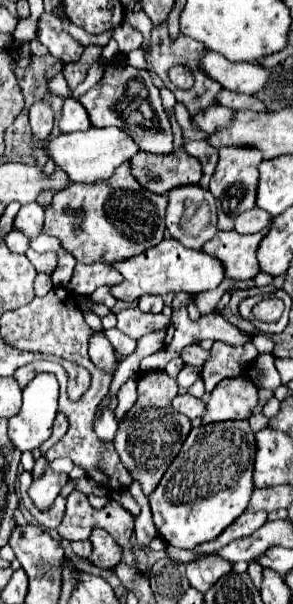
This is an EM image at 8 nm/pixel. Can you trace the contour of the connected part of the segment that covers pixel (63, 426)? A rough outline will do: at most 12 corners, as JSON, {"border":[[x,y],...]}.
{"border":[[64,414],[54,420],[52,436],[40,446],[40,452],[46,454],[56,440],[66,434],[68,420]]}

